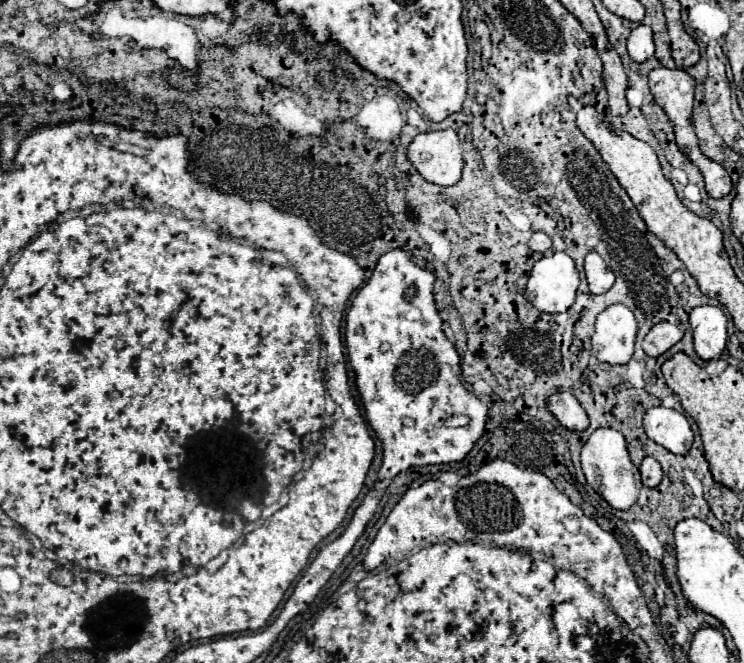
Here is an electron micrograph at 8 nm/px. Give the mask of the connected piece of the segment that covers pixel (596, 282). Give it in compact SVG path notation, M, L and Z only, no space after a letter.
M590 252L590 254L586 256L584 270L586 270L588 288L590 288L592 294L606 294L606 292L614 286L614 274L612 274L612 270L606 266L606 262L602 260L600 254Z

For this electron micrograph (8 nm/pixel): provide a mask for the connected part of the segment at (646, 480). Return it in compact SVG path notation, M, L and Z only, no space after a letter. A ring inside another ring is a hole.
M646 456L646 458L642 460L642 464L640 464L640 474L642 474L642 484L644 484L644 486L650 486L650 488L658 486L660 480L662 480L662 476L664 476L662 466L660 466L652 456Z

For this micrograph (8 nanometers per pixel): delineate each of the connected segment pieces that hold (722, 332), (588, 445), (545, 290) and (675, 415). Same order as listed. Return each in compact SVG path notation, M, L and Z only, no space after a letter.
M696 306L690 312L694 350L702 360L720 358L726 346L726 326L728 318L718 306Z
M598 428L590 434L582 448L582 470L588 484L612 506L618 510L628 510L638 498L638 482L634 478L634 464L630 462L626 440L616 428Z
M554 252L538 260L526 284L526 298L548 314L566 312L576 298L580 276L566 252Z
M664 406L650 408L646 412L644 430L650 440L676 456L686 456L694 442L694 434L686 416Z

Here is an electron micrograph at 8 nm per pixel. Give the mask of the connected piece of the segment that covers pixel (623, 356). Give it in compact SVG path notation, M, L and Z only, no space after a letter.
M614 304L596 318L592 348L600 362L628 364L634 354L638 322L630 308Z

